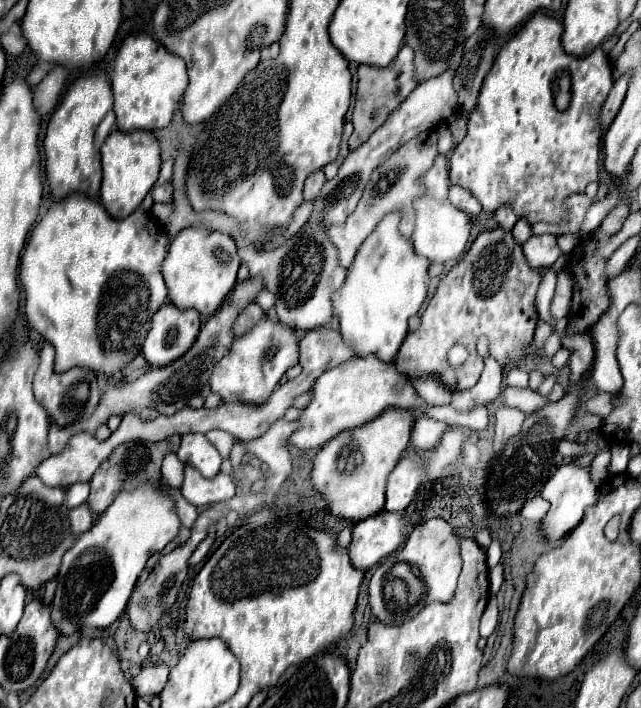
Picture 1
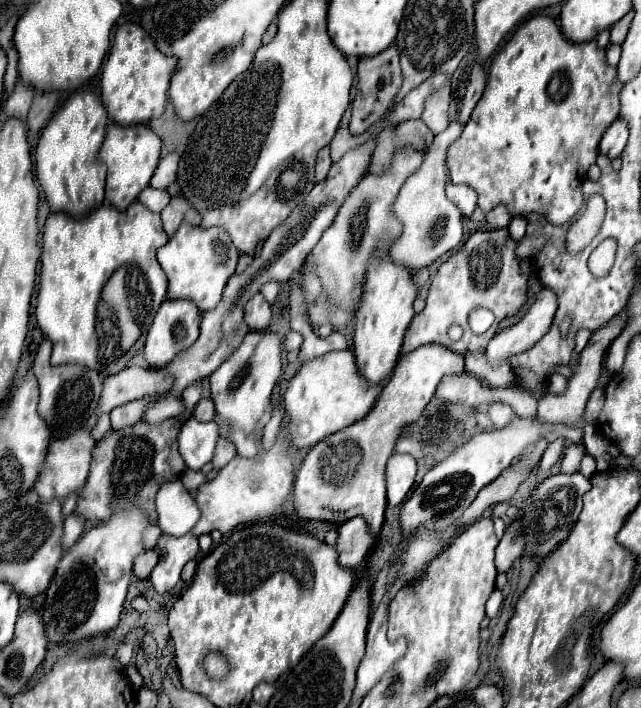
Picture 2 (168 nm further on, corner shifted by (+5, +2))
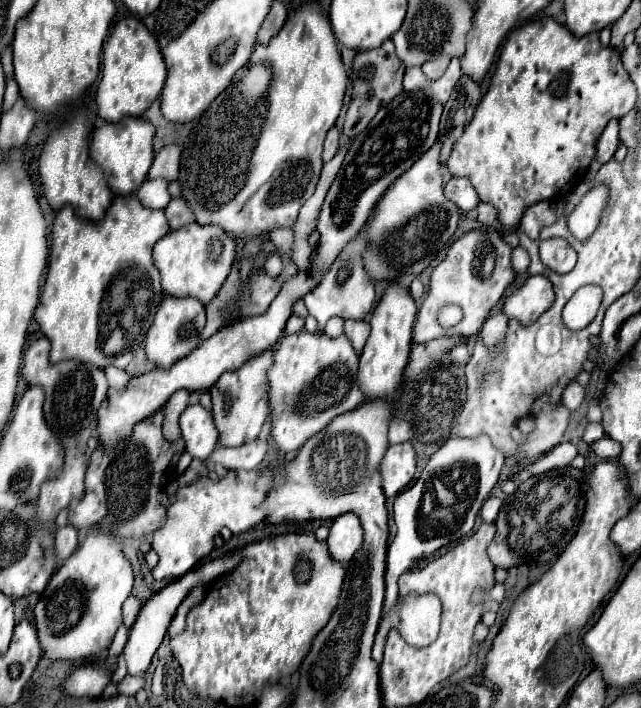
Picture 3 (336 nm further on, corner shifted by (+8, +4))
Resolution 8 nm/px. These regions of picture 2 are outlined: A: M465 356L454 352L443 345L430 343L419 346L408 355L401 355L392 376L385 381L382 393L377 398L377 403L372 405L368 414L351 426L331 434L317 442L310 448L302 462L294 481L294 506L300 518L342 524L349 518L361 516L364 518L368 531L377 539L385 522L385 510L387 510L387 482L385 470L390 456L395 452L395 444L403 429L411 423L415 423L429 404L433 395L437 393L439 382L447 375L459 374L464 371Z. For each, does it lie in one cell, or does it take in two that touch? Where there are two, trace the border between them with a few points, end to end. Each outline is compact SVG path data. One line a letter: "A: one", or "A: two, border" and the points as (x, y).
A: one

